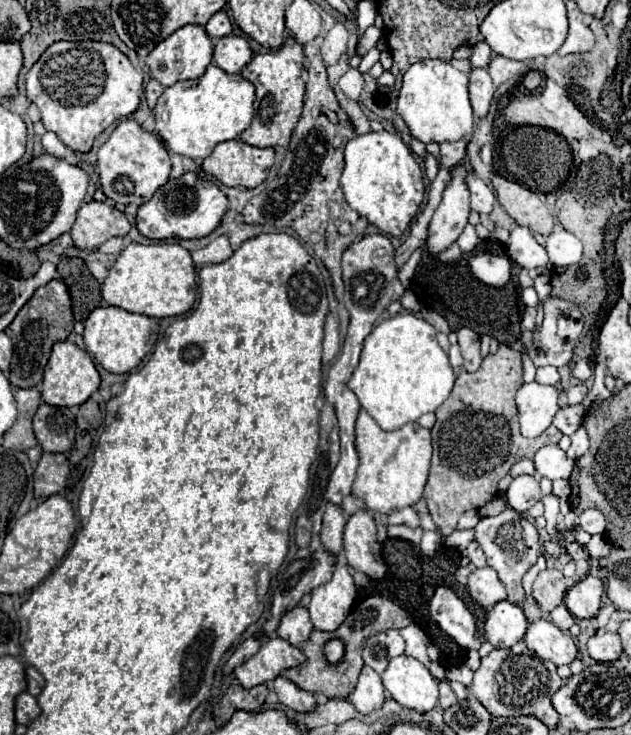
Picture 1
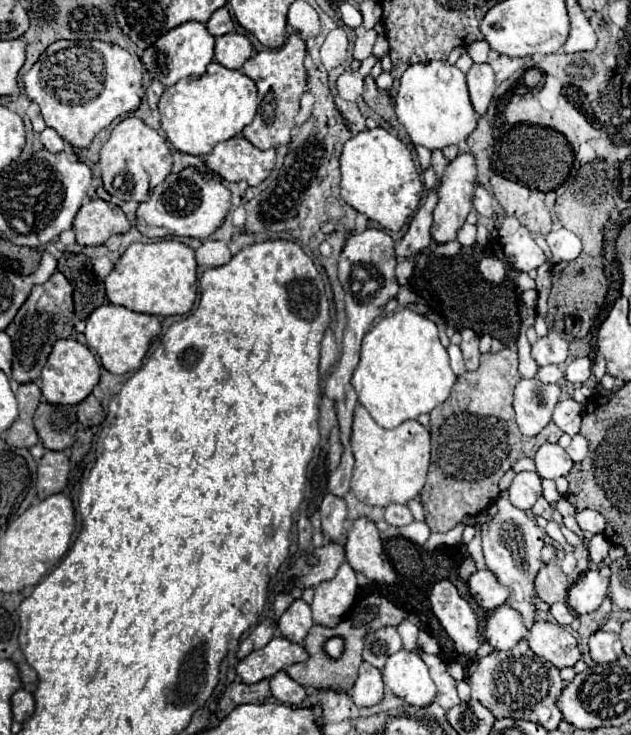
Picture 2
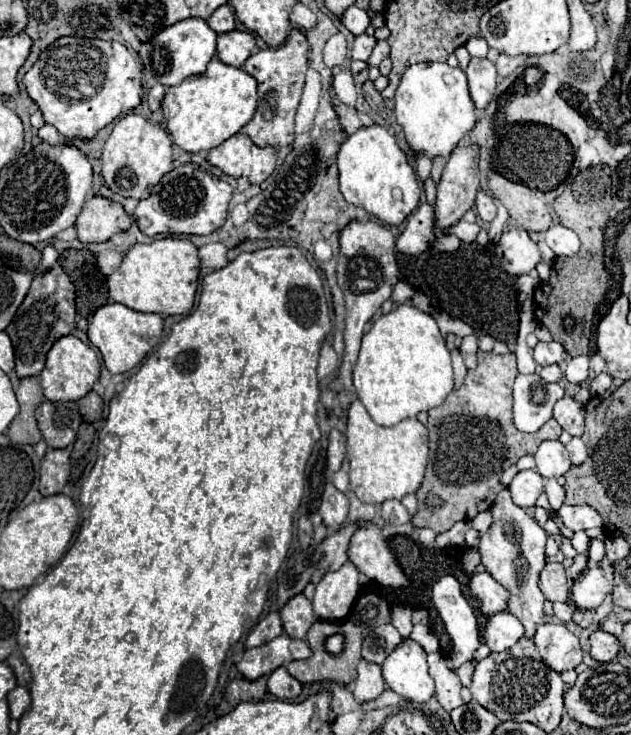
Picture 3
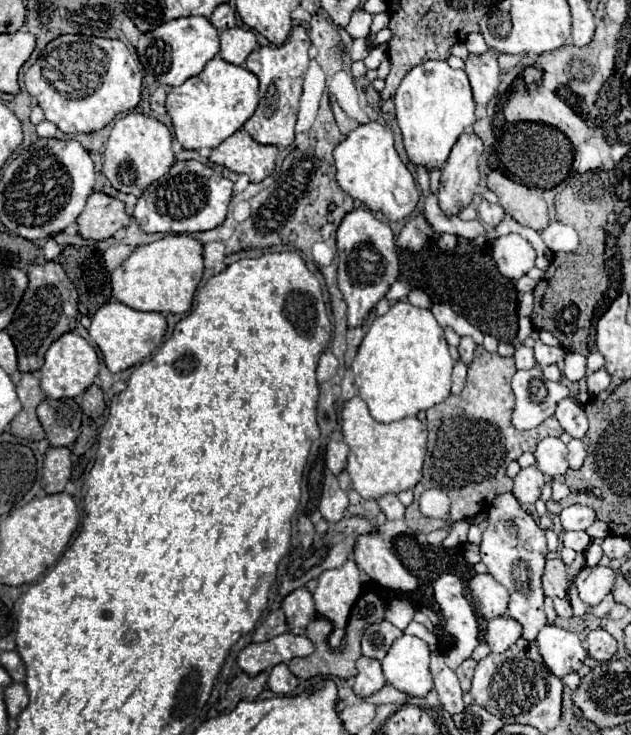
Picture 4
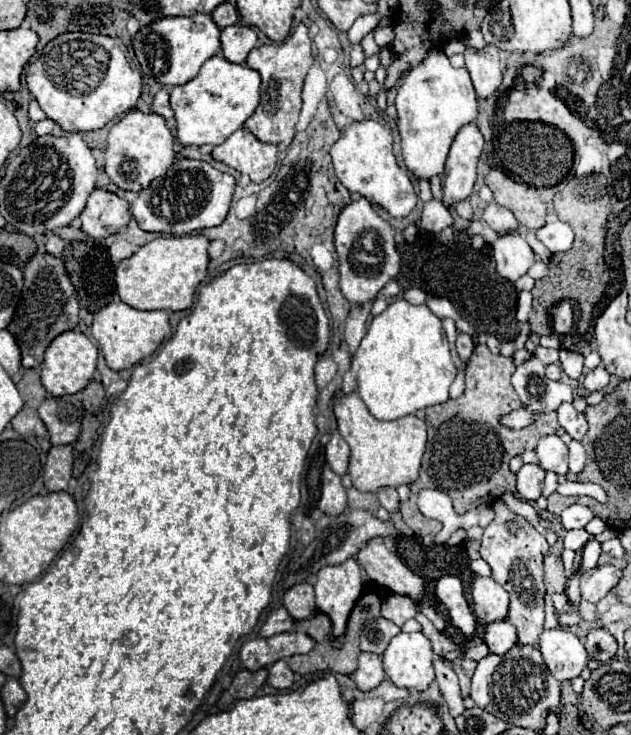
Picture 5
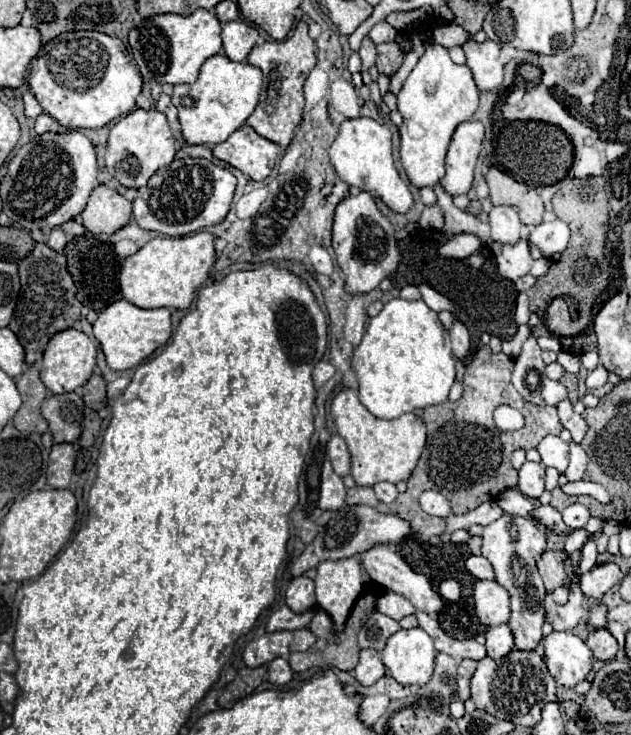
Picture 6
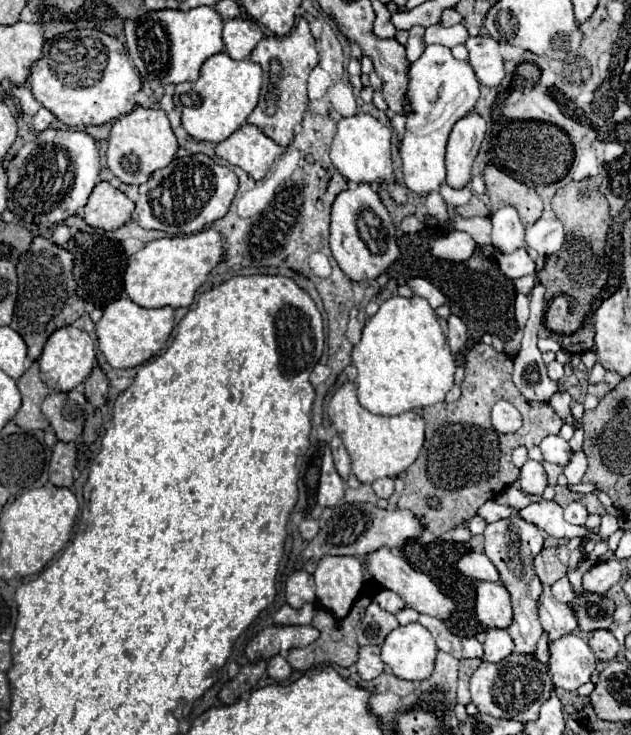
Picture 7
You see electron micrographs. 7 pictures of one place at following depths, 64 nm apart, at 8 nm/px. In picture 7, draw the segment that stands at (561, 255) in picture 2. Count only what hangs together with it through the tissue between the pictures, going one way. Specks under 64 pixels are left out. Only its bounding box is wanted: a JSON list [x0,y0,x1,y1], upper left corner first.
[526,216,564,258]

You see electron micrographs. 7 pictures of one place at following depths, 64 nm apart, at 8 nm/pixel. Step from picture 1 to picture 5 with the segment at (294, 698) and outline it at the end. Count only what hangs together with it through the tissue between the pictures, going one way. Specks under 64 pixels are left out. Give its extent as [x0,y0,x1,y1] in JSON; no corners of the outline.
[268,660,294,690]

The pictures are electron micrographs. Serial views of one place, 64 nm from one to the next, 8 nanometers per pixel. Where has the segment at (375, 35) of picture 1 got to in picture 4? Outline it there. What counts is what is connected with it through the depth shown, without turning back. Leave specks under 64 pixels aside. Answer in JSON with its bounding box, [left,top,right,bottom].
[350,38,368,62]

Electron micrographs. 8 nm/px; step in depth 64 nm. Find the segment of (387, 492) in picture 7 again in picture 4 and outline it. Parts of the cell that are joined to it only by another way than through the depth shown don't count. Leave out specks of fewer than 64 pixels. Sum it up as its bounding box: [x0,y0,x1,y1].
[378,494,406,520]

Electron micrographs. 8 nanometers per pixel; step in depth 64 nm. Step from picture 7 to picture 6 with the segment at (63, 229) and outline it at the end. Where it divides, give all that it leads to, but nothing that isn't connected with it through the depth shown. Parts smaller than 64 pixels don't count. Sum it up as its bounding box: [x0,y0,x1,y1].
[48,228,66,252]

